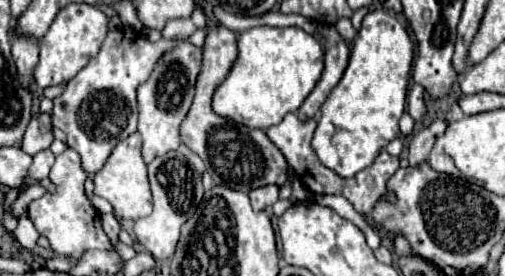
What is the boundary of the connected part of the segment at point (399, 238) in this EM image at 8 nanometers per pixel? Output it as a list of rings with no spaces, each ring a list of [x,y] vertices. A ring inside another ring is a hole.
[[[395,234],[393,246],[395,246],[395,254],[397,256],[413,256],[413,248],[409,246],[409,242],[405,242],[403,234]]]

